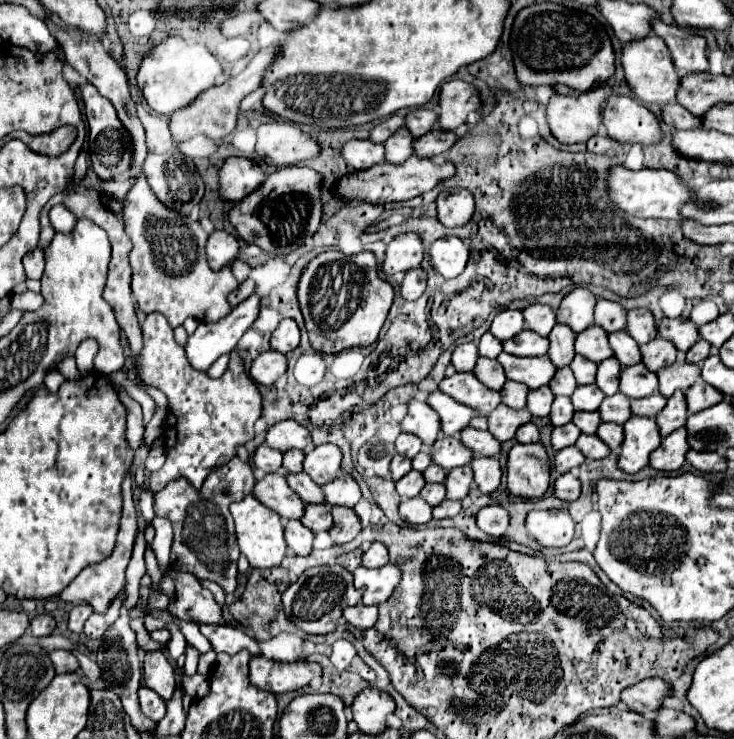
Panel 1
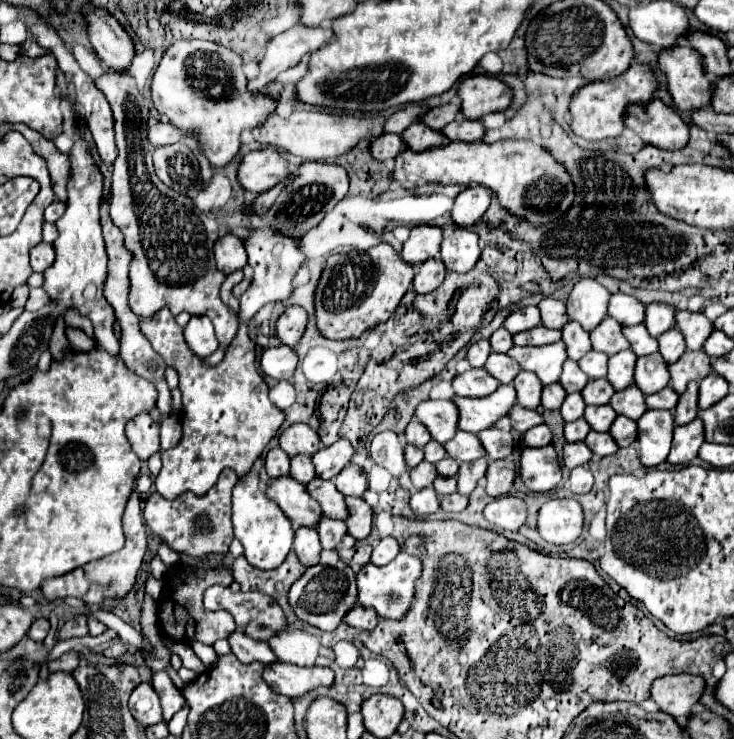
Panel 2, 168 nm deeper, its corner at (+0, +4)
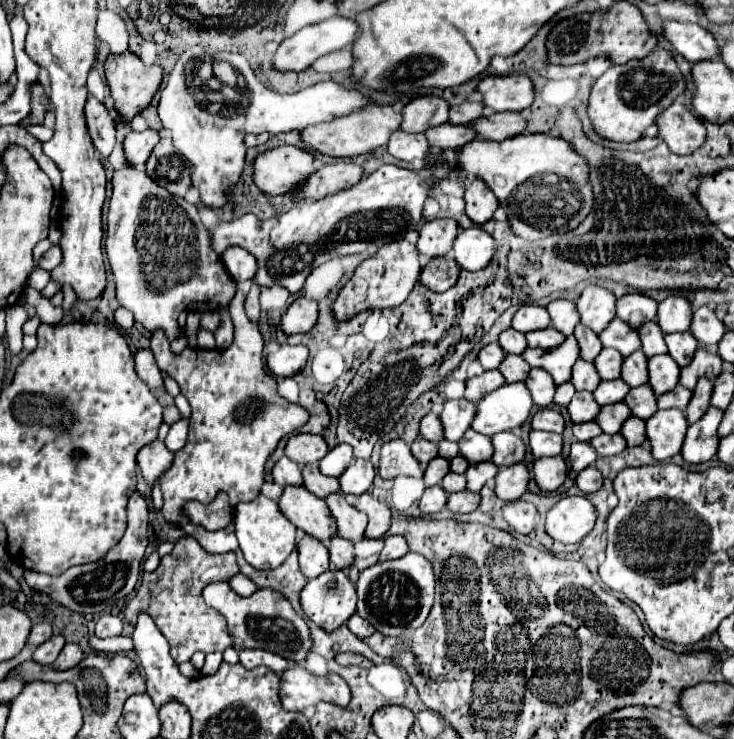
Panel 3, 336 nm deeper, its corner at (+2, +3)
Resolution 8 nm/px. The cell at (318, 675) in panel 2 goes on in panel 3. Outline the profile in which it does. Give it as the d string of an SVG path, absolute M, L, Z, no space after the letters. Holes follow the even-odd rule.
M293 663L283 675L281 675L281 705L287 709L287 711L303 711L305 707L309 705L317 705L319 701L331 701L335 705L341 705L345 707L351 699L351 693L349 693L349 685L335 673L329 673L329 675L313 675L309 673L301 663Z

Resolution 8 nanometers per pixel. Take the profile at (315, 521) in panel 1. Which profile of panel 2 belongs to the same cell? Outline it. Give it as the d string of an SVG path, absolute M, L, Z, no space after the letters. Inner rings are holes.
M323 518L323 522L319 522L317 532L321 536L321 544L325 550L335 550L339 548L341 540L347 536L347 526L345 522L335 522L333 518Z

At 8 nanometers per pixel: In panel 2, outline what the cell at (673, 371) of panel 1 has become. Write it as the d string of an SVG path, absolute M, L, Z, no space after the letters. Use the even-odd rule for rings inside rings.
M703 350L697 352L685 352L675 364L669 366L671 372L671 388L677 394L683 394L687 390L687 384L697 380L701 382L705 376L711 374L711 356L707 356Z

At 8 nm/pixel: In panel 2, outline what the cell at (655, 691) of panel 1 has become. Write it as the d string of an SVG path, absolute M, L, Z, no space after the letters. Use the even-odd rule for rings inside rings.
M675 674L655 680L655 686L651 688L651 700L655 700L663 712L675 718L689 718L703 692L705 680L701 676Z

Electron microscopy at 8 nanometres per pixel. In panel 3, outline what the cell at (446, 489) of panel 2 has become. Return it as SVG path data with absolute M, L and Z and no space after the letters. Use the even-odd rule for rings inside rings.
M449 473L445 475L445 479L441 481L441 487L447 491L447 493L457 493L457 491L463 491L467 485L465 481L465 475L457 475L457 473Z

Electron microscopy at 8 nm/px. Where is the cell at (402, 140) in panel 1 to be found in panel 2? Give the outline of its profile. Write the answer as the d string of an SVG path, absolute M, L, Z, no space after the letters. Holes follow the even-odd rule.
M415 122L403 132L403 140L409 144L411 150L427 150L433 146L441 146L445 136L443 136L443 132L433 130L429 126L425 126L423 122Z

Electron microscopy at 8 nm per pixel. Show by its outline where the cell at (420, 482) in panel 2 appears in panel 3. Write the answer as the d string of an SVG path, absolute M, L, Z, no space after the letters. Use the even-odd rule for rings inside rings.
M437 457L437 459L433 459L433 461L425 467L423 481L425 481L427 487L437 485L437 483L441 483L441 479L443 479L447 473L449 473L449 461Z

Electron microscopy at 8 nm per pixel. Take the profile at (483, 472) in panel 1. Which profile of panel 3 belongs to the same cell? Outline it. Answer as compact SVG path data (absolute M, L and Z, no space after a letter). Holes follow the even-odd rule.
M523 463L501 467L495 477L495 495L503 501L517 501L529 483L529 471Z

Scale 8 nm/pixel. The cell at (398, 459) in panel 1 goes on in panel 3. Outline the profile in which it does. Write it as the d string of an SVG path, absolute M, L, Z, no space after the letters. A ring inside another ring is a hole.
M421 439L421 441L415 441L415 443L411 445L411 453L413 453L413 457L421 463L421 467L425 469L427 463L437 457L437 445Z

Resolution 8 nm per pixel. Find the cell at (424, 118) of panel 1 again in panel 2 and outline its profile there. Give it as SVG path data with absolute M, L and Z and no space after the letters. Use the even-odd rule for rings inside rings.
M445 104L445 106L439 106L439 108L429 110L429 112L421 118L421 122L423 122L425 126L433 126L433 130L443 130L449 122L455 120L455 116L459 114L459 110L461 110L459 104Z

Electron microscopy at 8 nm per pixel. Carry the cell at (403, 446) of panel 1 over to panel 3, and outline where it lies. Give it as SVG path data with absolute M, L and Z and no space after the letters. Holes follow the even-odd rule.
M429 413L421 419L419 423L419 437L421 439L429 439L433 443L439 443L443 439L443 429L441 429L441 421L435 413Z

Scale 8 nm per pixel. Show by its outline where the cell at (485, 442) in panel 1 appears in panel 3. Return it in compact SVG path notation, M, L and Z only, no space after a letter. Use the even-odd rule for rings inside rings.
M501 431L501 433L493 435L491 443L493 443L493 449L495 449L493 463L497 467L509 467L509 465L515 465L515 463L523 461L525 445L511 431Z

